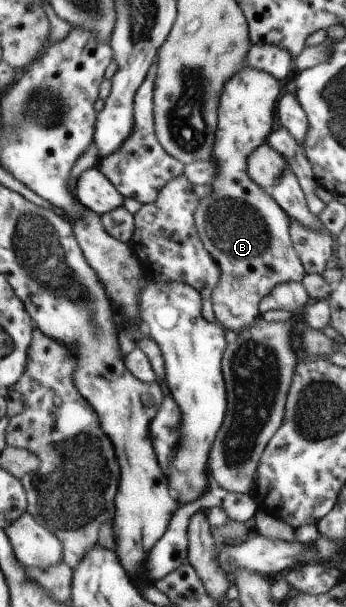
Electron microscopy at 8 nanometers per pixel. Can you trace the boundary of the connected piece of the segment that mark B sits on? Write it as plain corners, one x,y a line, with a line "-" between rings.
246,63
245,66
242,66
232,79
228,79
228,81
224,83
217,110
217,131
212,157
217,162
218,167
217,177
211,184
214,188
214,193
199,201
199,207
195,212
195,225
197,233
199,234
199,239
202,241
202,244
204,245
206,251
208,251
208,254
220,265
221,268
221,279
219,285
214,289
211,296
214,319
216,319
217,323
224,330
231,330
236,333
255,324
255,320
260,316
260,314
258,314
258,309
256,309
256,305
261,303
260,299
268,295
268,293
276,287
276,285
285,282
301,282
306,274
297,252
293,249
291,238
289,237
289,215
278,206
278,203
276,203
276,201
269,195
268,191
264,191
264,189
260,188
256,183
253,183
252,179
249,179
246,168
246,159
248,158
248,155
250,155
254,149
257,149
265,144
269,134
272,132
274,115
277,110
279,99
282,97
282,88
283,84
278,79
275,79
272,75
269,75
263,70
259,70
258,68
248,65
248,63

